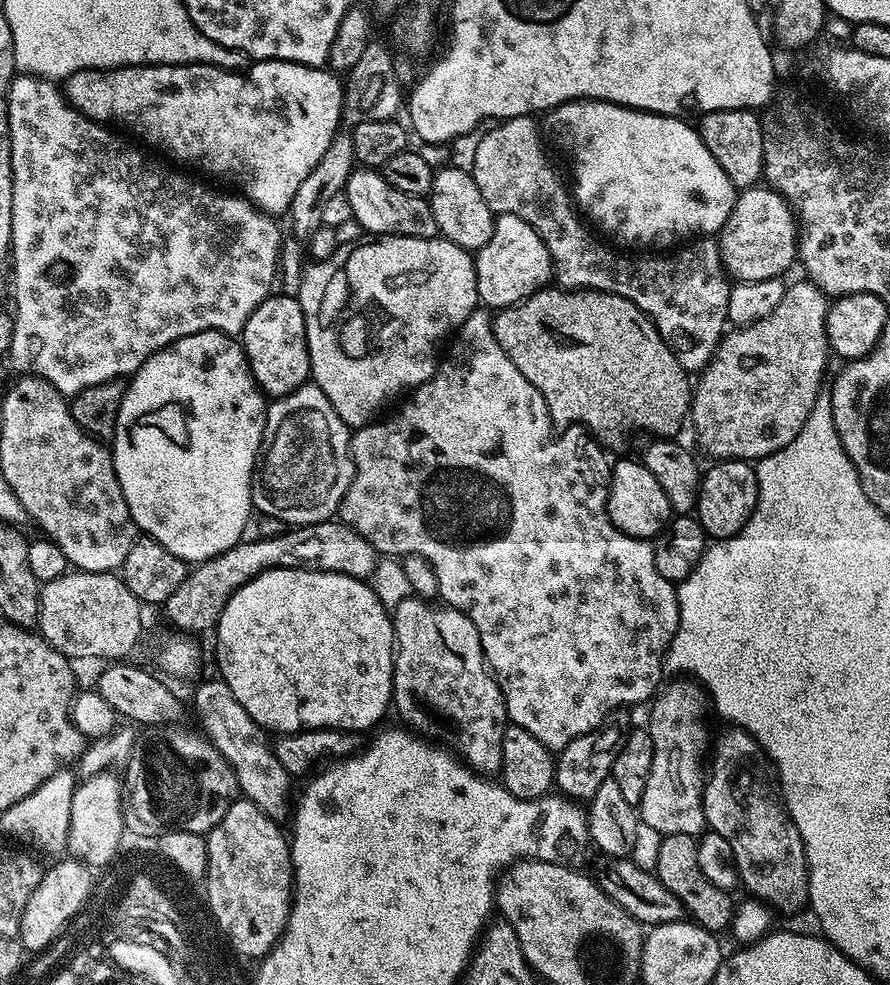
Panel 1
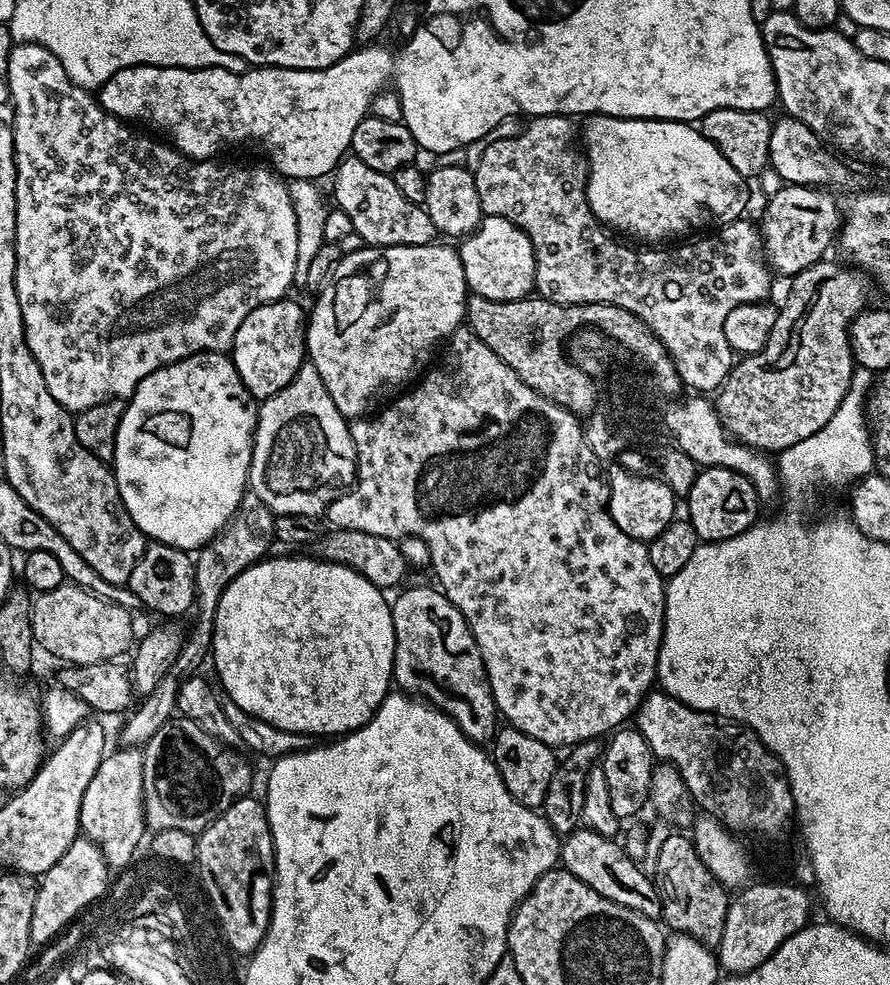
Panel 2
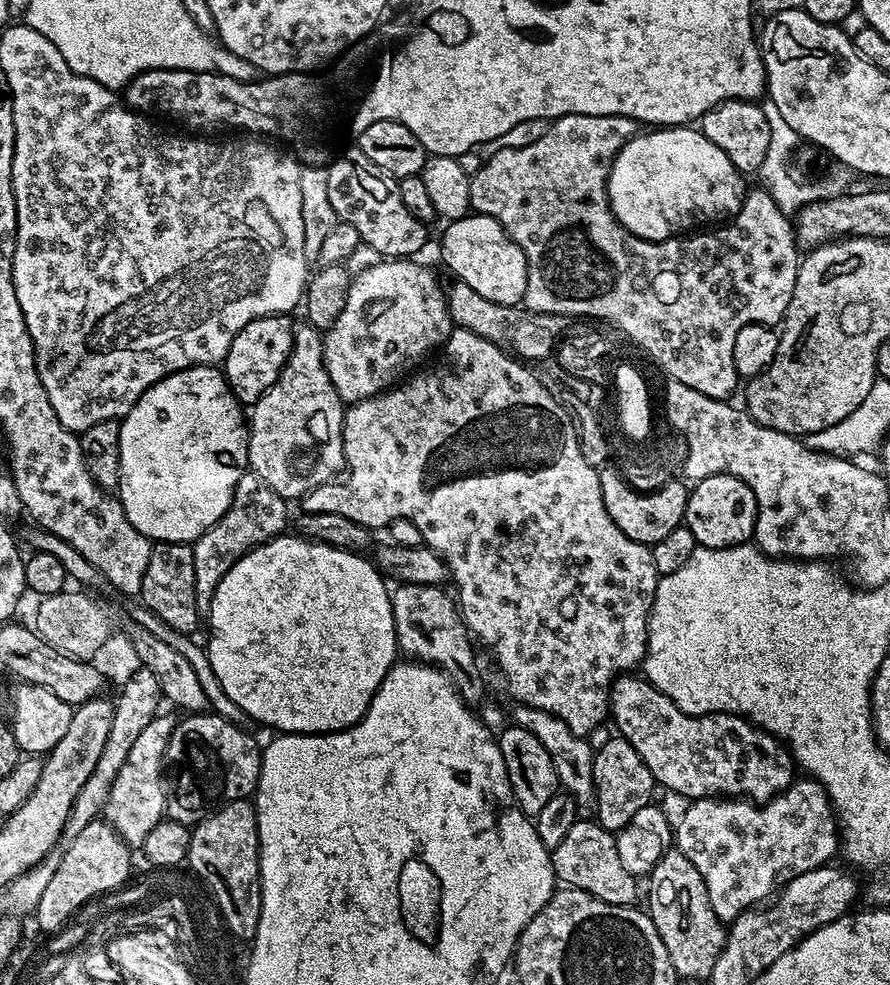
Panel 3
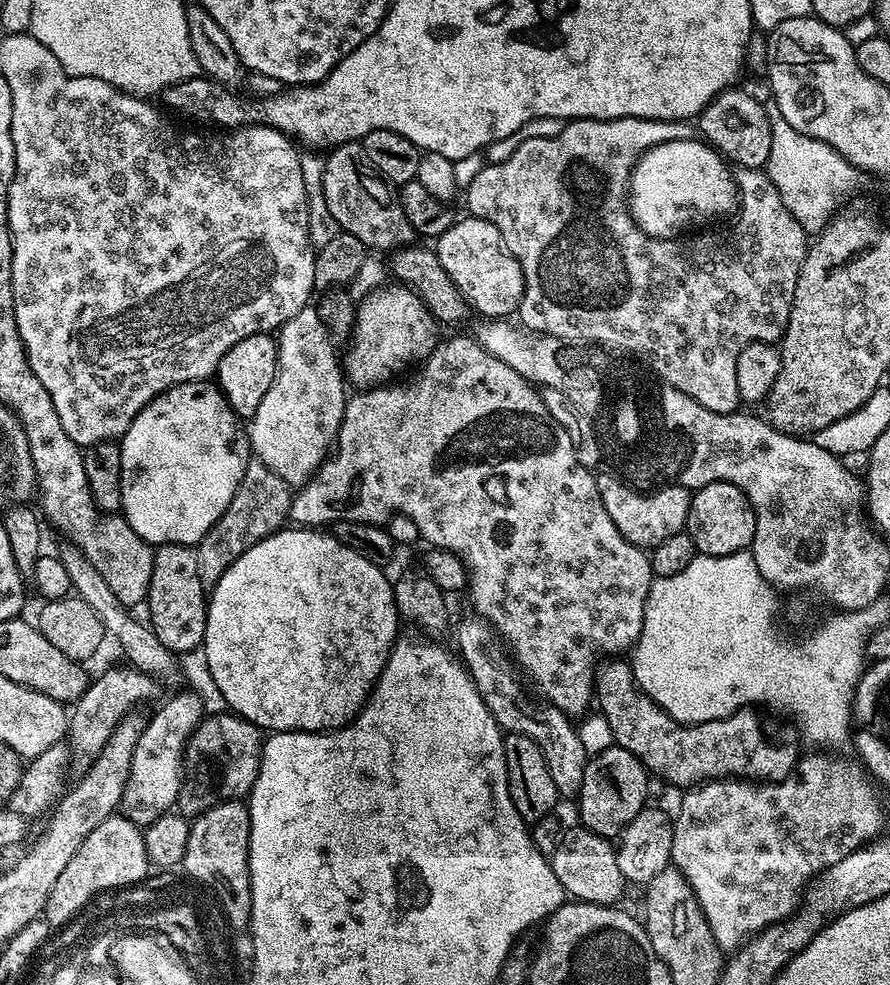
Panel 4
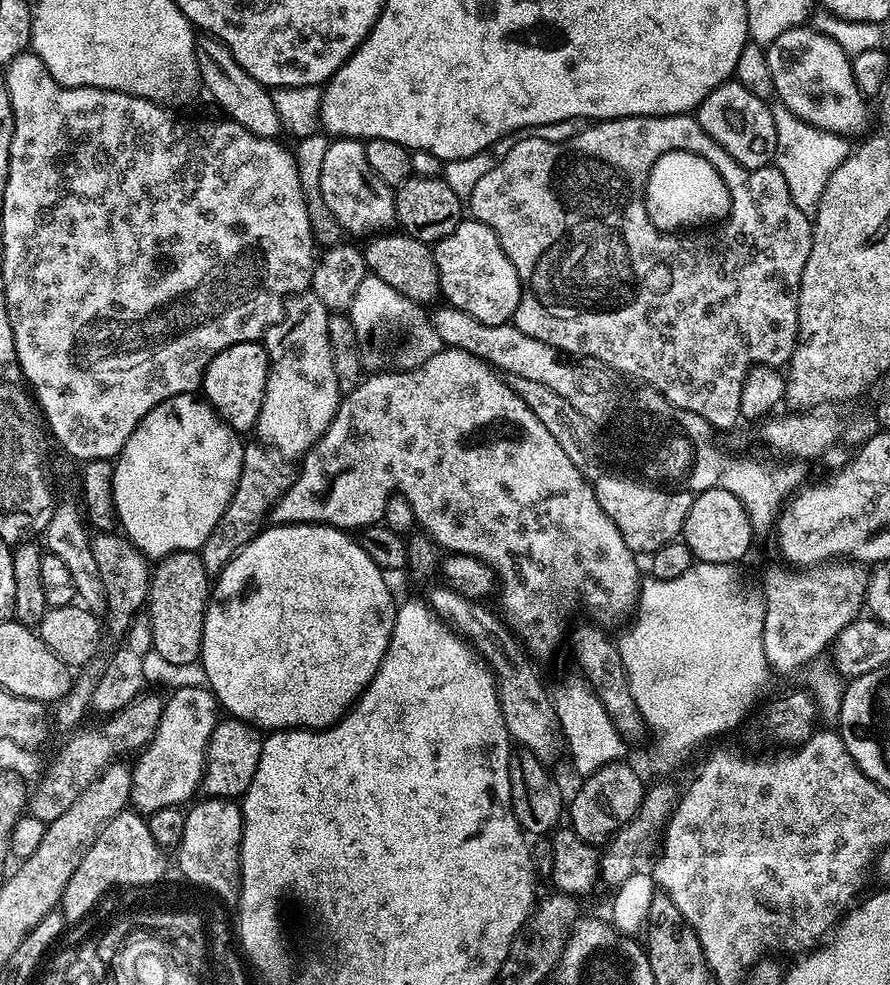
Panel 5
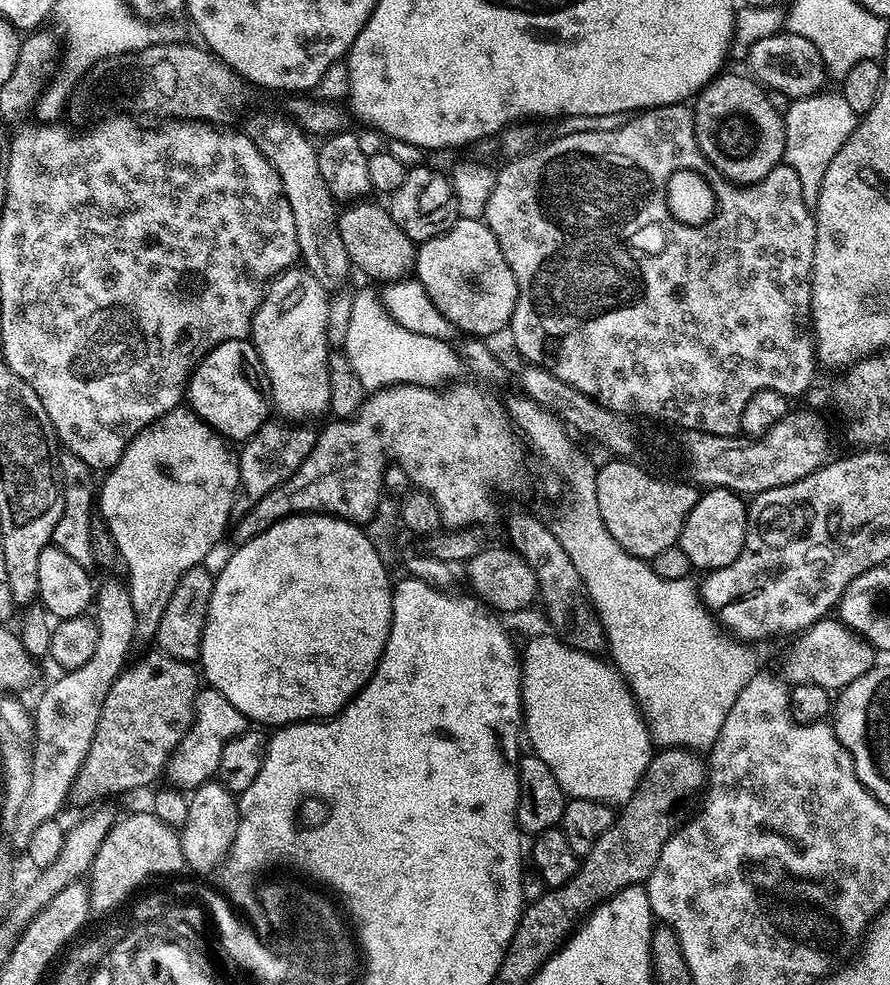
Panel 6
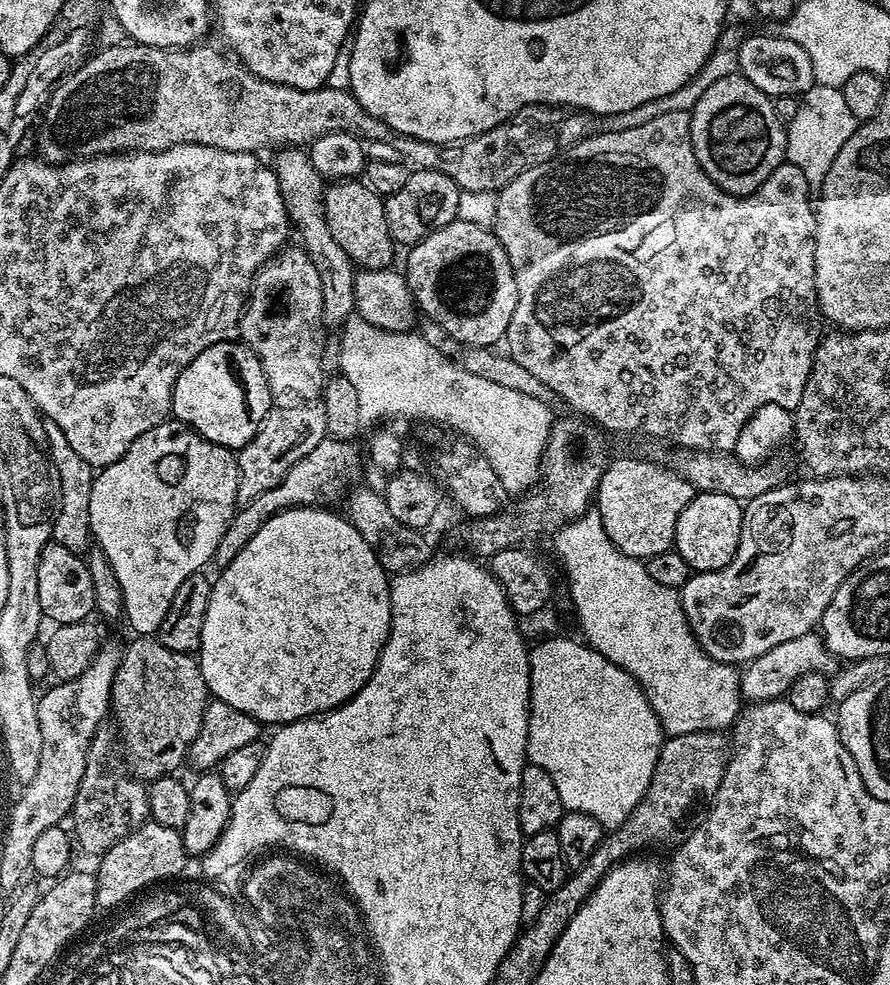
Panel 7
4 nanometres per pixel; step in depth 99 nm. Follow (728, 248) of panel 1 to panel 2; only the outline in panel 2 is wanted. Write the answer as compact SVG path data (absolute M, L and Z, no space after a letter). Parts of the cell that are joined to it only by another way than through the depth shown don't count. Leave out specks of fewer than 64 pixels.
M784 184L782 188L767 197L768 205L764 208L764 217L758 220L762 251L766 257L766 263L773 273L781 272L785 278L797 276L802 270L814 266L819 260L829 255L828 247L835 245L842 223L842 208L836 205L836 200L831 191L821 190L815 186L806 184Z

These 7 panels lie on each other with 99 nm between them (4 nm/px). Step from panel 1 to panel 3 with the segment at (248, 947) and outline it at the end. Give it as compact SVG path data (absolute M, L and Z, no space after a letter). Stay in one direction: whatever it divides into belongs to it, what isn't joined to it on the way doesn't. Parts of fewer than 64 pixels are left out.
M232 800L195 825L186 864L215 897L227 931L251 941L260 917L260 843L253 801Z

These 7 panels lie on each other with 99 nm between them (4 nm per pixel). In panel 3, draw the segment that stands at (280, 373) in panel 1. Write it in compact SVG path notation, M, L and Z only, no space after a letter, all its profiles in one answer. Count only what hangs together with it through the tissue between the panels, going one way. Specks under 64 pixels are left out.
M285 314L282 316L263 316L238 330L234 342L230 342L230 350L222 362L224 377L228 379L228 386L241 405L251 406L260 397L274 386L279 378L280 371L292 353L292 333L294 331L293 317Z

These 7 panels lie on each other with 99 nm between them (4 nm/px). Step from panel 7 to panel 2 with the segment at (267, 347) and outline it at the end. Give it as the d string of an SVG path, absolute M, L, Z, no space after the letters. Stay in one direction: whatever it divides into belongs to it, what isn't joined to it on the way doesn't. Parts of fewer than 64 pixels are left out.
M305 362L286 387L259 405L248 488L277 516L306 514L320 518L355 482L356 447L349 421L334 406L318 370Z

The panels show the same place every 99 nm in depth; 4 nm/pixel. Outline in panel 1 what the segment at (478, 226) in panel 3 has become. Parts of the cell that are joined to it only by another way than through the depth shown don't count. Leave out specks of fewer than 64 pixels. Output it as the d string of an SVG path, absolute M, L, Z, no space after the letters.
M514 214L495 217L494 234L490 242L475 253L476 281L478 282L479 303L492 310L509 308L527 300L553 279L552 259L546 250L546 242L522 218Z

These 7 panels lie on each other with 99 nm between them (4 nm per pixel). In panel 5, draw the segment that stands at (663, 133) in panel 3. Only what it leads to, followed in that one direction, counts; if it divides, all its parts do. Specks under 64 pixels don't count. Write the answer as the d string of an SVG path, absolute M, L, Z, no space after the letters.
M667 152L658 158L648 180L646 203L656 228L673 234L681 230L696 230L688 228L696 228L699 224L723 222L732 209L730 190L726 190L722 174L718 174L706 158L689 152Z

